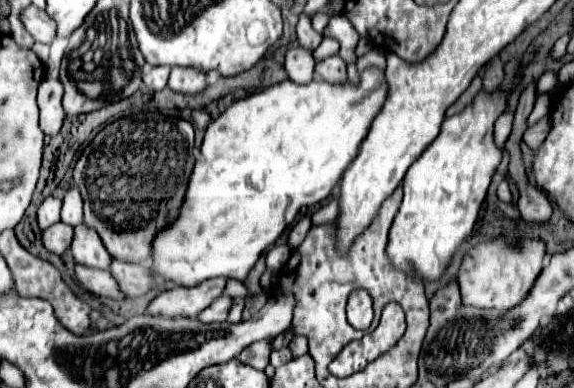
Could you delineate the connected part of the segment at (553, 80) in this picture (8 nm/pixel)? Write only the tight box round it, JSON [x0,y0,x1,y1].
[538,72,558,94]

